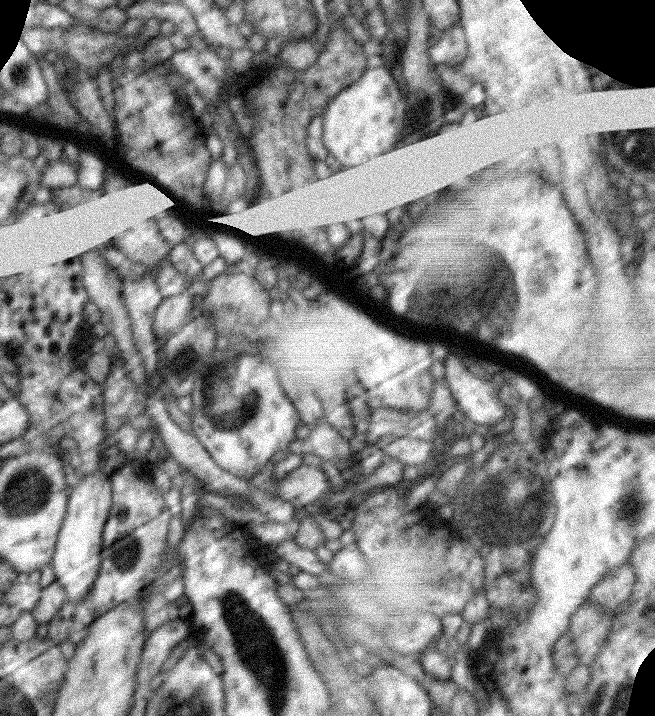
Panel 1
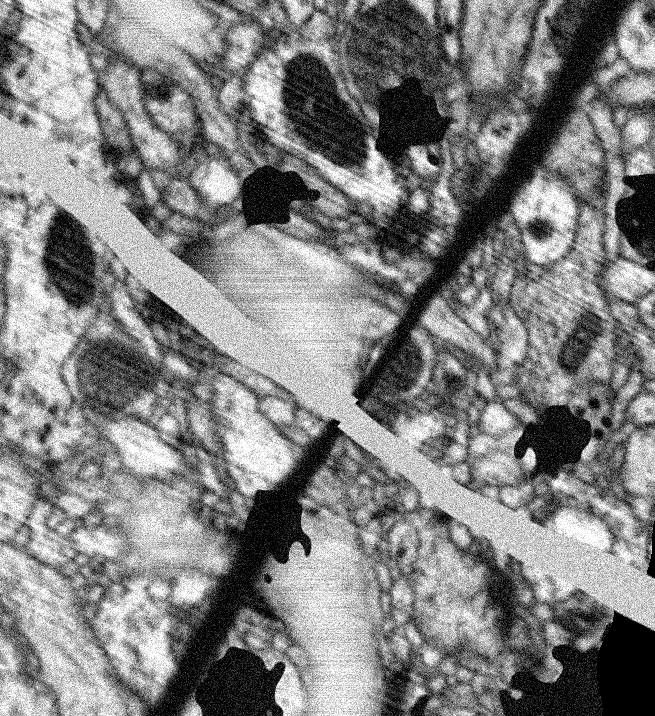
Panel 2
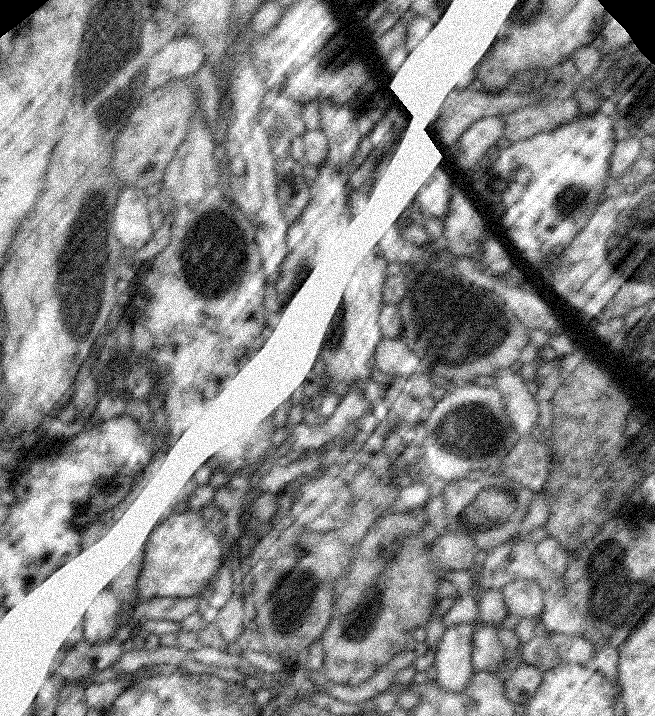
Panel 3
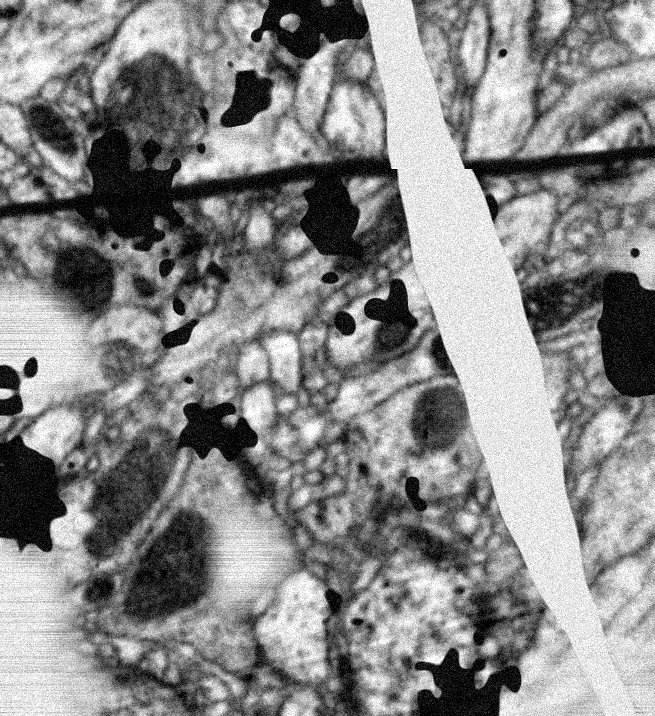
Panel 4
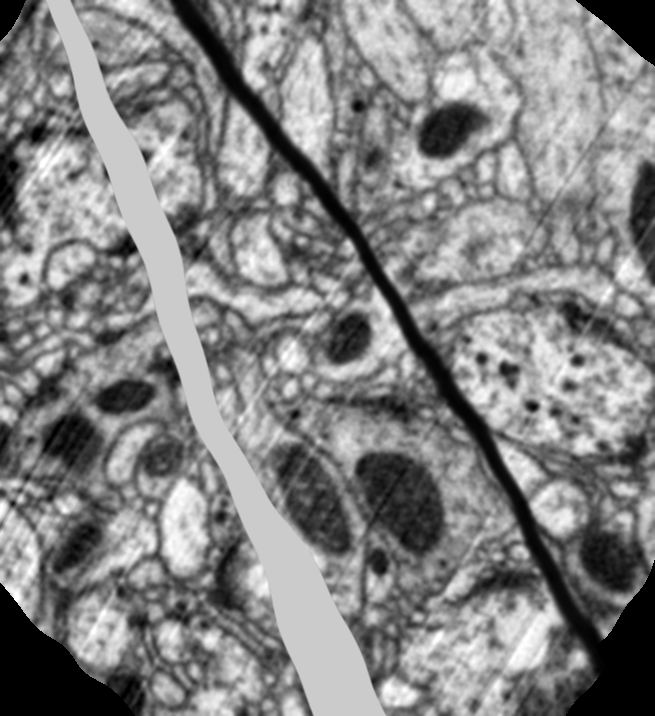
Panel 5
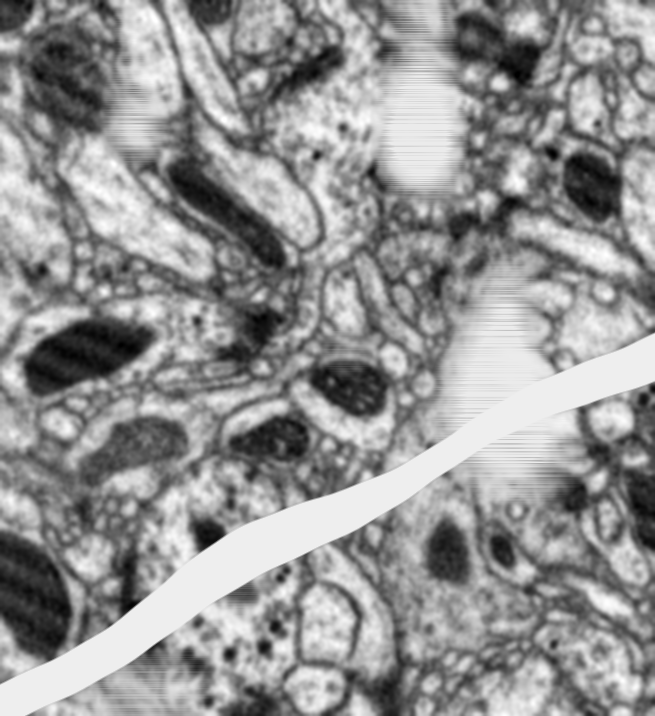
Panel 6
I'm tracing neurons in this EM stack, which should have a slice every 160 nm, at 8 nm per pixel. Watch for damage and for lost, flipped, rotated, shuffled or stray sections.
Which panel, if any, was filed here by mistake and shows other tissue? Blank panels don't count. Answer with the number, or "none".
none

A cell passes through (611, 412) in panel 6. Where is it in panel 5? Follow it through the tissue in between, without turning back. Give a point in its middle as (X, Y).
(152, 572)

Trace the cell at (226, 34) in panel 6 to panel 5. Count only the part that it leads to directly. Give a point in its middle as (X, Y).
(132, 4)

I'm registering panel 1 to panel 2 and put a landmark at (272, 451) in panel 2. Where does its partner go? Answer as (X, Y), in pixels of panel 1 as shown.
(391, 406)

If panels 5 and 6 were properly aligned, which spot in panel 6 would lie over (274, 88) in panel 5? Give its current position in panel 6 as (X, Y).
(156, 187)

